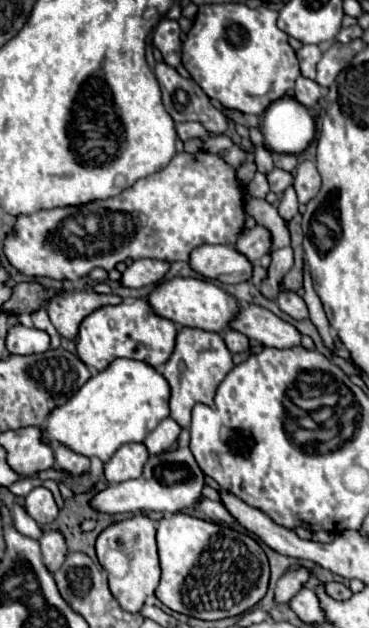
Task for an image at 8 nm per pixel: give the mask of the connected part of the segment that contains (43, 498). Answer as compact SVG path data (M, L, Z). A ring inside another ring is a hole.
M35 487L25 497L25 509L41 527L51 525L59 515L59 507L57 507L51 491L45 487Z

